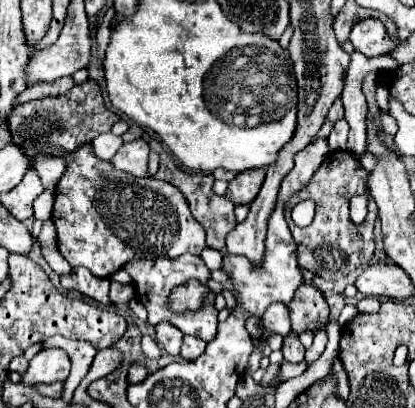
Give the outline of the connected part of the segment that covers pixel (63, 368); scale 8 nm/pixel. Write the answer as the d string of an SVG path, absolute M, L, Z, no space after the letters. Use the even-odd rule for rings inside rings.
M43 348L35 358L29 360L29 368L21 374L21 384L35 386L35 384L53 384L65 382L69 376L69 356L57 348Z

